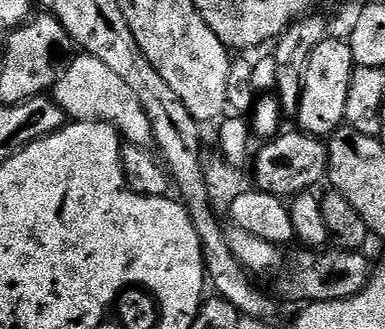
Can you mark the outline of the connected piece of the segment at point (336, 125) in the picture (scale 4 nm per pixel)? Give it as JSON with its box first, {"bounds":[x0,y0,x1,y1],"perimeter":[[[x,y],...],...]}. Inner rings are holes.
{"bounds":[294,37,356,137],"perimeter":[[[326,37],[310,53],[310,61],[304,70],[304,84],[300,90],[300,108],[294,119],[298,121],[299,130],[306,135],[330,137],[342,126],[345,126],[346,99],[350,97],[352,74],[356,71],[356,62],[350,45],[343,38]]]}

